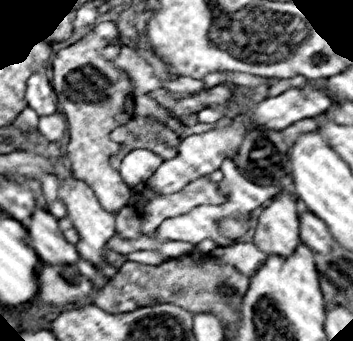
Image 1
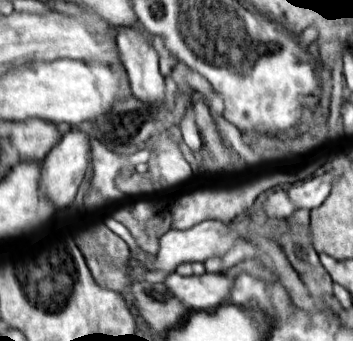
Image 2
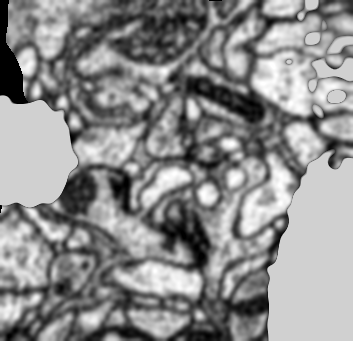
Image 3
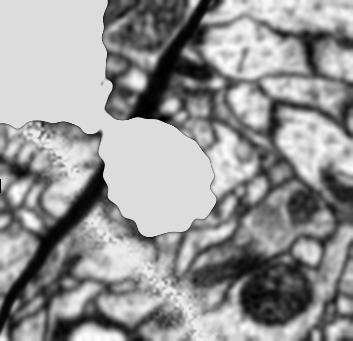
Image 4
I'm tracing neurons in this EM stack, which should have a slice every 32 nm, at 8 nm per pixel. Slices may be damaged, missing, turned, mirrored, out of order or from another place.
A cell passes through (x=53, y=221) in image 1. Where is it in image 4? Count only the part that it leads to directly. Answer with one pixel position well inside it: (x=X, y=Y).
(x=129, y=310)

